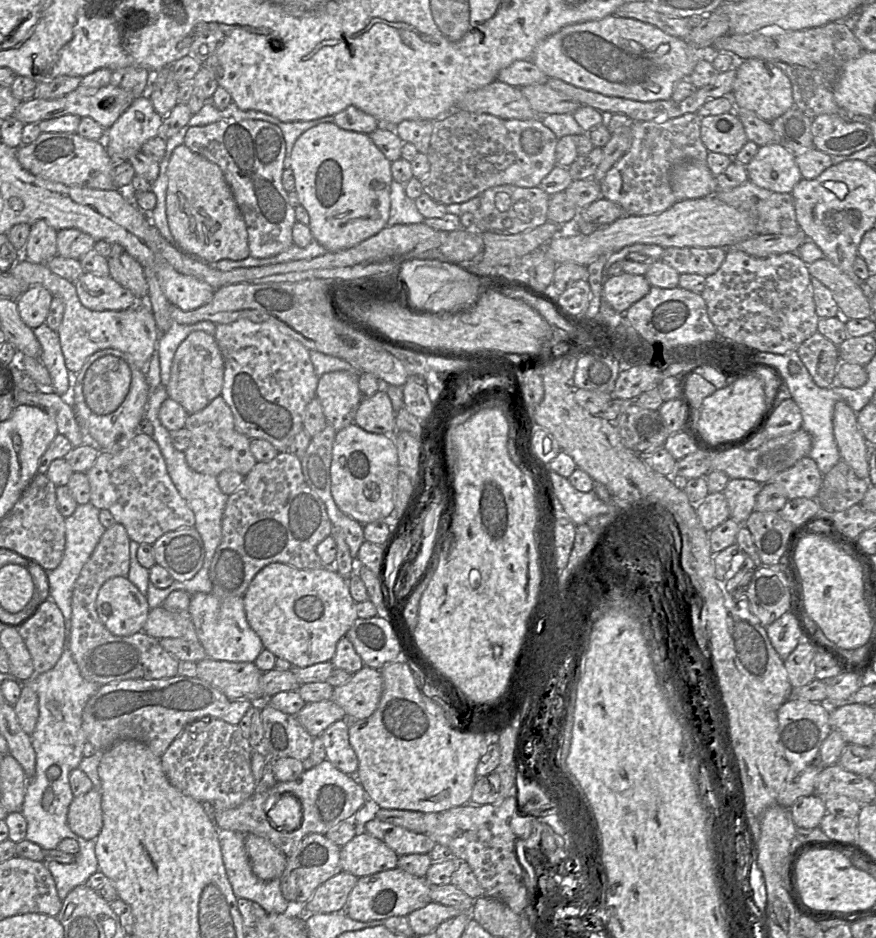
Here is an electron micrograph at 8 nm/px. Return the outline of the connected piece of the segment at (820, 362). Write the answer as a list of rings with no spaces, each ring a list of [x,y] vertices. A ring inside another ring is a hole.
[[[819,332],[806,339],[797,353],[815,384],[828,388],[836,384],[836,374],[841,363],[838,347]]]

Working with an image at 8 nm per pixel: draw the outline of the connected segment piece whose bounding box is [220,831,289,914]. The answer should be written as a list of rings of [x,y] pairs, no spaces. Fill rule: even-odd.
[[[220,832],[222,859],[234,895],[258,903],[267,914],[284,913],[289,902],[282,895],[280,880],[264,881],[252,872],[244,846],[245,834]]]

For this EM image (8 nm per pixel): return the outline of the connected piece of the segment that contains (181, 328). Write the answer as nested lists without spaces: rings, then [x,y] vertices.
[[[204,320],[194,324],[171,323],[169,329],[160,334],[157,351],[160,363],[161,385],[166,386],[170,379],[170,371],[174,354],[181,342],[193,331],[201,330],[214,335],[216,325],[212,321]]]

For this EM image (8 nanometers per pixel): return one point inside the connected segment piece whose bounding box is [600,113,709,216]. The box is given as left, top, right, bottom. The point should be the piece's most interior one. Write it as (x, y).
(639, 182)

